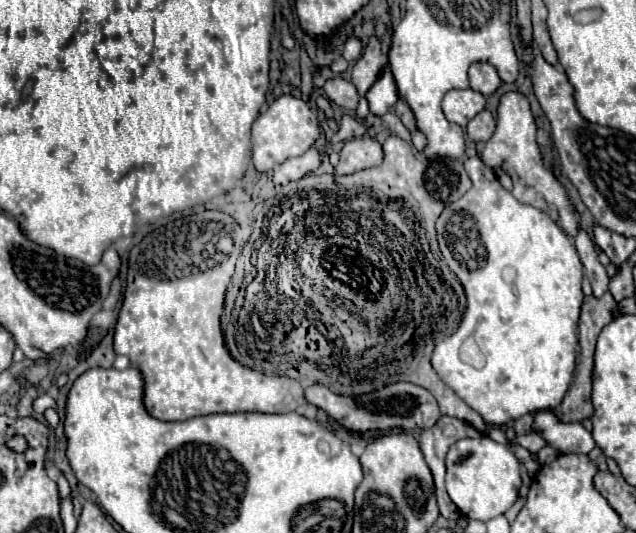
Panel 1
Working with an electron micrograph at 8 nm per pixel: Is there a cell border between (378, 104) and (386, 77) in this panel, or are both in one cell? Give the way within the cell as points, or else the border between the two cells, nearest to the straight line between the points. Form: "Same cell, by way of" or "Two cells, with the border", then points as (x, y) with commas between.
Same cell, by way of (386, 91)

